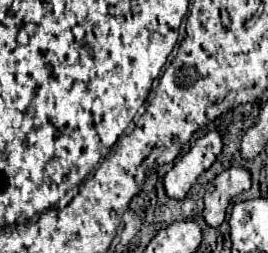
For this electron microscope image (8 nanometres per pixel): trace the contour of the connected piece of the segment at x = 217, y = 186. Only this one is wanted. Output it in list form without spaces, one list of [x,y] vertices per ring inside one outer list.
[[[230,167],[216,175],[204,195],[204,221],[210,227],[218,227],[224,221],[228,203],[242,191],[250,189],[250,173],[242,167]]]

